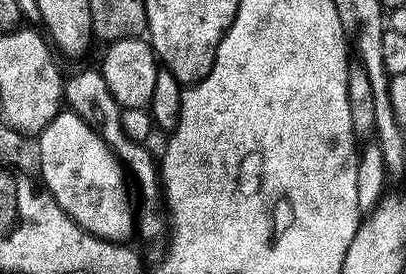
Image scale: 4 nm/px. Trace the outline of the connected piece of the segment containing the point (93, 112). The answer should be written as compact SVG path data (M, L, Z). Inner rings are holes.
M101 68L78 69L71 77L69 74L64 81L64 101L69 112L80 115L80 119L84 119L84 123L88 123L88 127L92 127L92 131L96 131L96 135L100 135L104 143L108 143L108 147L118 156L127 174L132 178L137 196L138 193L142 196L142 202L139 200L136 205L137 236L142 236L146 241L156 240L161 233L163 236L168 229L168 217L164 212L159 162L146 150L147 146L143 142L133 141L128 139L128 135L124 135L124 123L120 123L123 108L112 95L112 91L108 91L108 83L104 83Z

